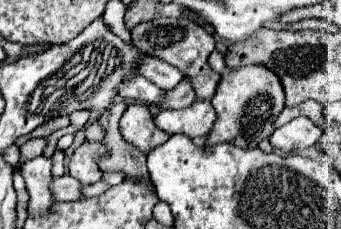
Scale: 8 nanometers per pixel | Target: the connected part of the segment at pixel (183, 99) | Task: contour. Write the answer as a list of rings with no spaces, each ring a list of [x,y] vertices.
[[[185,78],[183,82],[179,82],[175,90],[167,92],[167,104],[163,104],[163,108],[187,108],[193,102],[195,102],[195,92],[191,86],[191,78]]]

